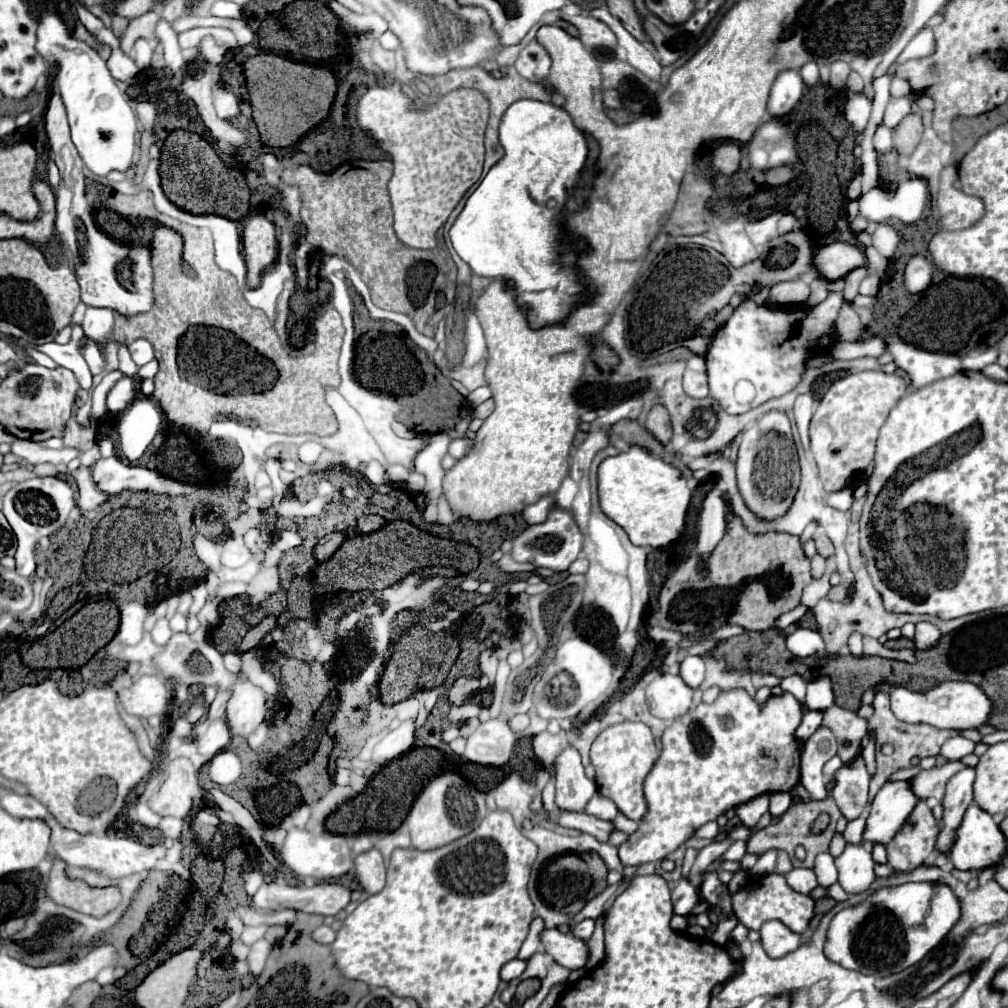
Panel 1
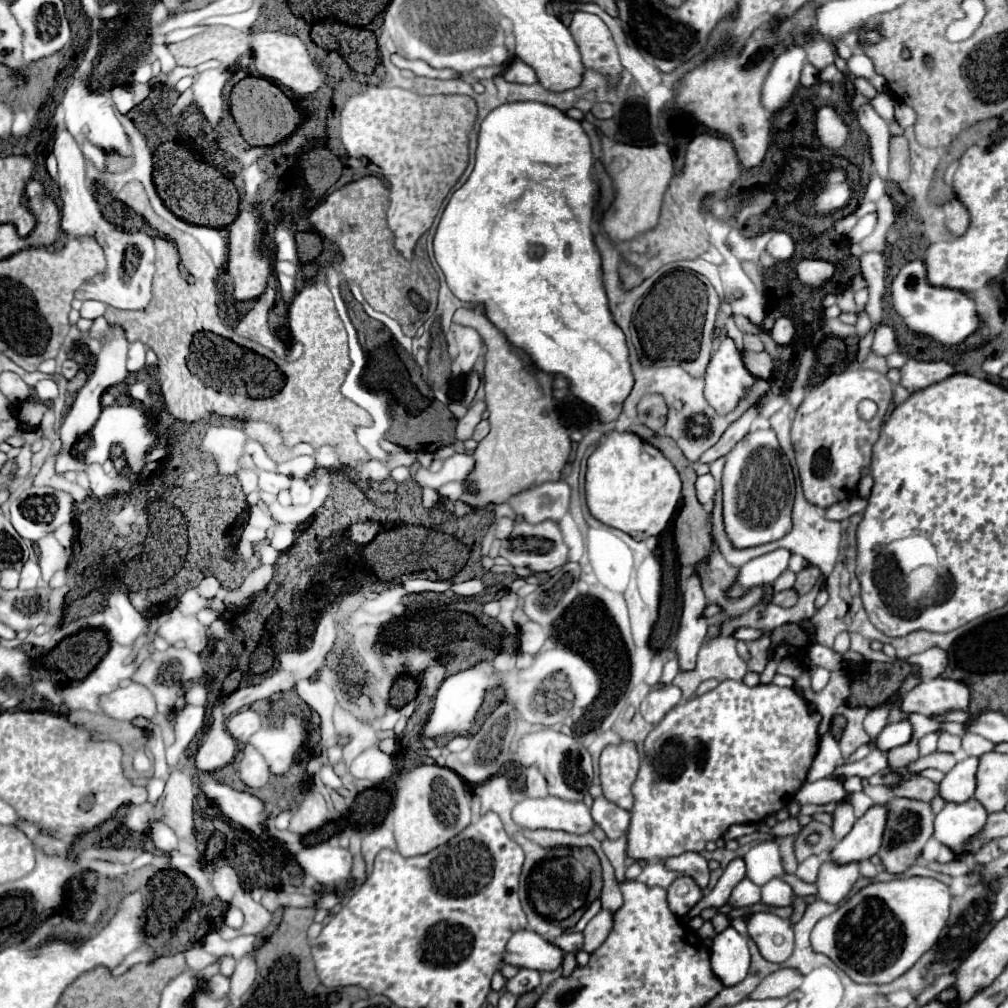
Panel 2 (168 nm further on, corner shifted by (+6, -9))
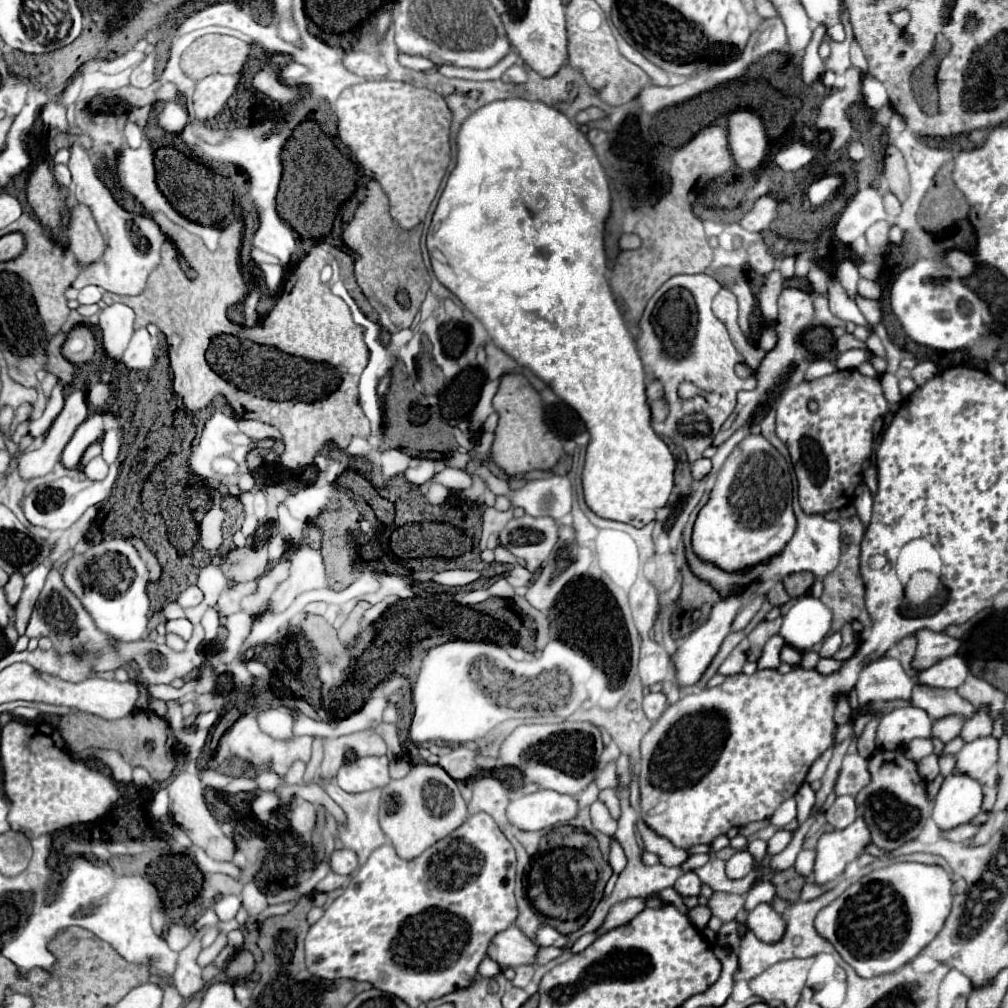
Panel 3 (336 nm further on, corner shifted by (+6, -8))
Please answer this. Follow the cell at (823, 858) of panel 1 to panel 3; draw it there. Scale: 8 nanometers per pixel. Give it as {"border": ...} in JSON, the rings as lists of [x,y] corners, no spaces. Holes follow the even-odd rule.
{"border":[[[801,849],[795,861],[795,869],[797,873],[809,877],[813,873],[813,863],[815,863],[815,851],[813,849]]]}

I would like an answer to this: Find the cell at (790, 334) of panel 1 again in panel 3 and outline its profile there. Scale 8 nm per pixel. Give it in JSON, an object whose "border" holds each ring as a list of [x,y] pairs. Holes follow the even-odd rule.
{"border":[[[837,277],[829,279],[829,295],[827,297],[829,297],[829,307],[831,307],[833,315],[837,315],[843,321],[853,321],[855,325],[865,325],[869,331],[873,331],[873,327],[867,323],[867,319],[863,317],[863,313],[857,309],[855,301],[841,287],[841,283],[837,281]]]}

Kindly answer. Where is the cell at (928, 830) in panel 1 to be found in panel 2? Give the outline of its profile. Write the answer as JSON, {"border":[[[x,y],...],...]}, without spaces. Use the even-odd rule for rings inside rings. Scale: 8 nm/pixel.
{"border":[[[907,798],[893,800],[893,802],[887,804],[887,808],[889,808],[889,816],[887,816],[887,828],[885,828],[883,844],[881,844],[881,850],[879,850],[879,858],[881,858],[881,864],[885,866],[887,872],[901,874],[917,862],[925,842],[933,836],[935,814],[931,812],[929,804],[907,800]]]}

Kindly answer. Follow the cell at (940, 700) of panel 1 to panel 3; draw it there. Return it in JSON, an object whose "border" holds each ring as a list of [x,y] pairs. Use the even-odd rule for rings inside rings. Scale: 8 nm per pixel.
{"border":[[[951,655],[931,665],[931,669],[921,671],[917,675],[917,683],[943,687],[943,689],[957,689],[965,681],[967,675],[969,675],[969,669],[967,669],[965,659],[959,655]]]}

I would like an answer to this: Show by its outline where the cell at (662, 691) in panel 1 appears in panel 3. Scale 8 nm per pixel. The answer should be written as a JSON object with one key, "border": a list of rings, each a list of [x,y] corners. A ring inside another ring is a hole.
{"border":[[[647,693],[645,697],[643,697],[643,711],[645,711],[645,715],[651,719],[651,721],[655,721],[655,719],[659,719],[661,717],[661,713],[665,711],[665,695],[663,693]]]}

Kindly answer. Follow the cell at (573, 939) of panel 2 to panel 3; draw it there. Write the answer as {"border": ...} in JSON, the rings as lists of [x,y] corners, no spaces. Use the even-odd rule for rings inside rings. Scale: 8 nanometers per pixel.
{"border":[[[543,925],[543,927],[537,931],[535,943],[537,943],[539,947],[565,947],[567,937],[565,937],[565,935],[561,935],[559,931],[555,931],[553,927]]]}

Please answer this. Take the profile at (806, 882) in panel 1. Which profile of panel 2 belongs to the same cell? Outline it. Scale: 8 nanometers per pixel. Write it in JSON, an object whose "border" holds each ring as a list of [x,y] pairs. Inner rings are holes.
{"border":[[[773,878],[761,888],[761,900],[771,906],[789,906],[795,900],[795,892],[785,880]]]}

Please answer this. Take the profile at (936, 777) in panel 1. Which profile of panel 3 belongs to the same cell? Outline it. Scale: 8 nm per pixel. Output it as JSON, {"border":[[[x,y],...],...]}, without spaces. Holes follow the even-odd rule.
{"border":[[[853,741],[843,759],[843,767],[835,785],[835,795],[857,795],[869,781],[871,775],[867,771],[867,759],[859,755],[857,743]]]}

